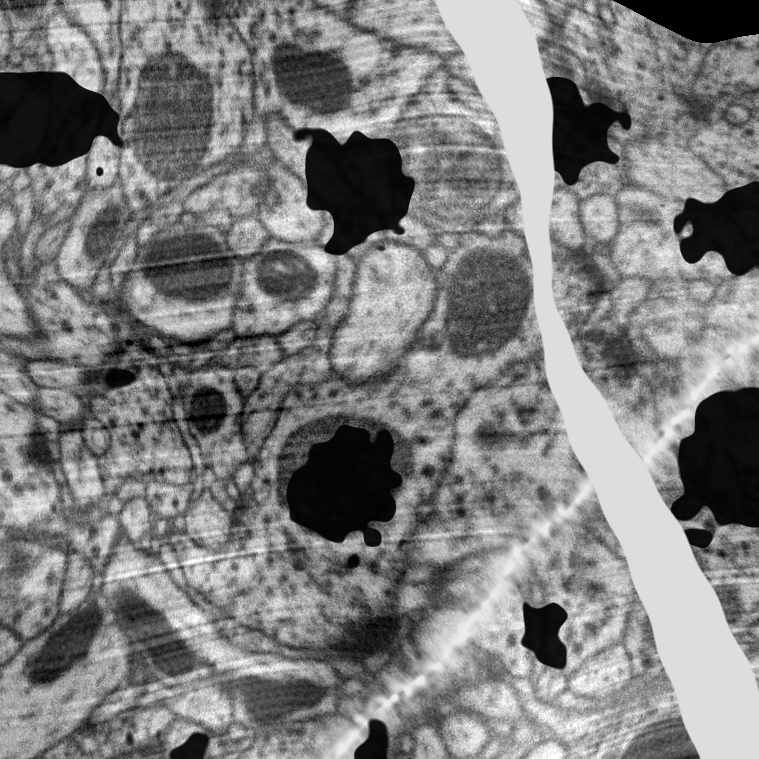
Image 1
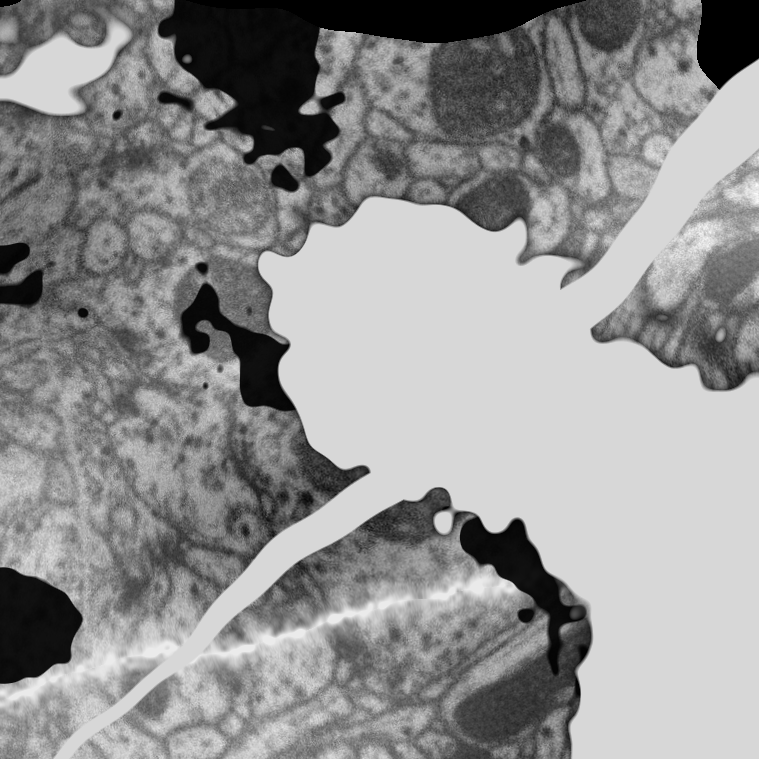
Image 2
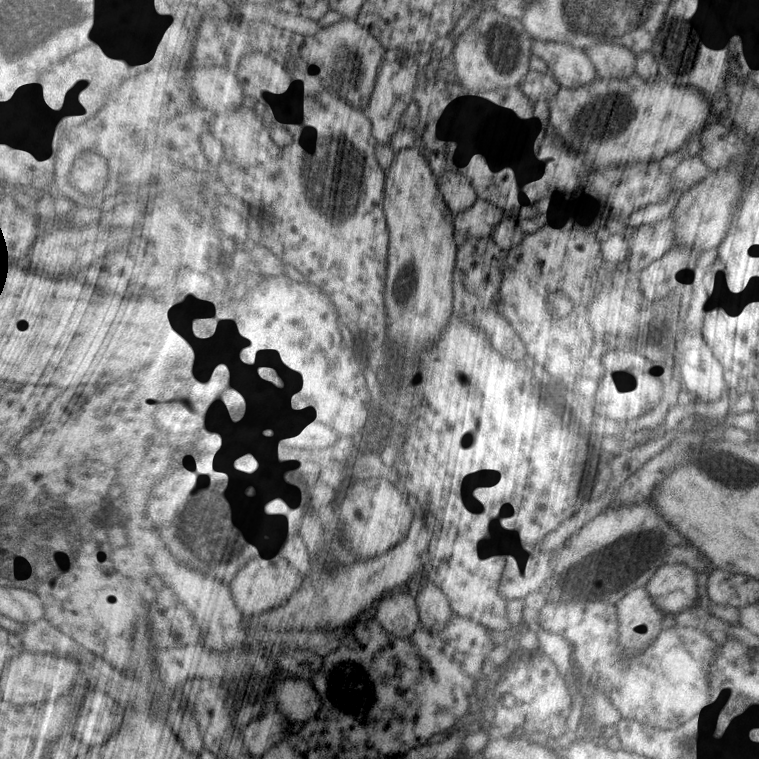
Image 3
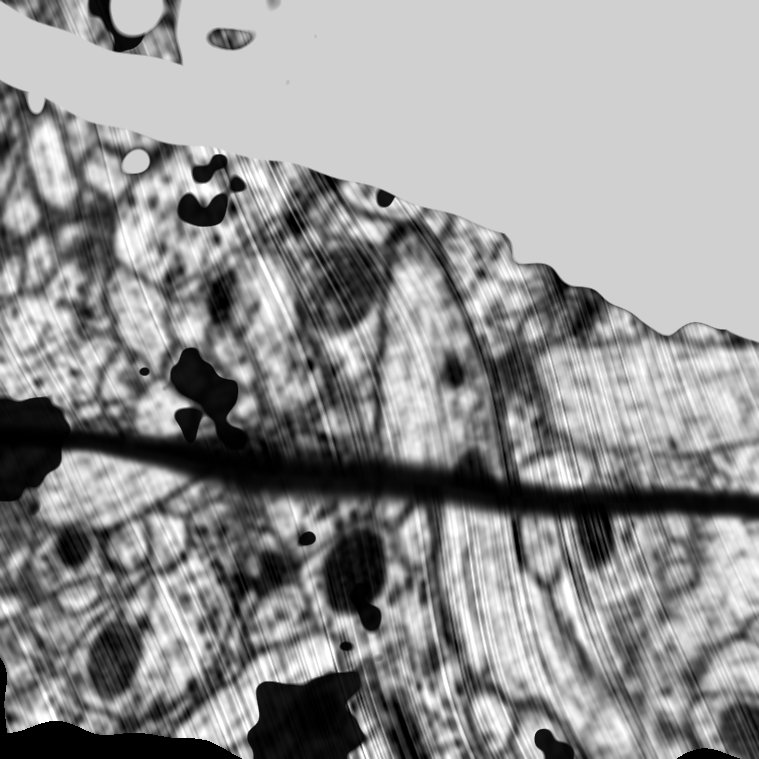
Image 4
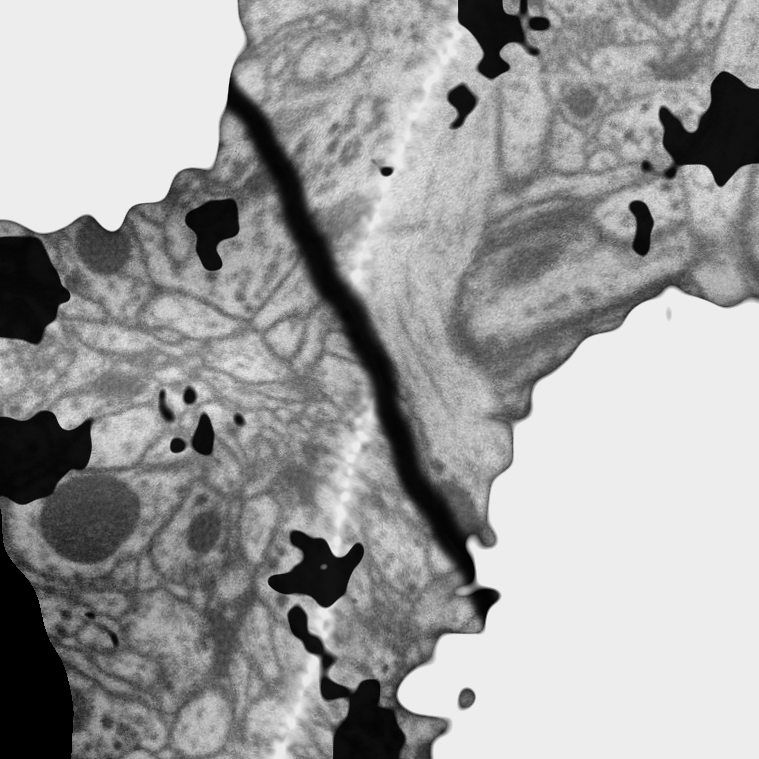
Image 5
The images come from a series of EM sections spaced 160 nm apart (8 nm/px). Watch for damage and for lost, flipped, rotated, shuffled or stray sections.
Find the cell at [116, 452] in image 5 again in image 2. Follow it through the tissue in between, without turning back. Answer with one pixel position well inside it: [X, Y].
[378, 178]

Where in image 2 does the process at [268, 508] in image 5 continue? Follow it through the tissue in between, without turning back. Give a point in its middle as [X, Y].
[430, 159]

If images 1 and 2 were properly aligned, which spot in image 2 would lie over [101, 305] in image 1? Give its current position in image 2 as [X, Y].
[579, 232]

